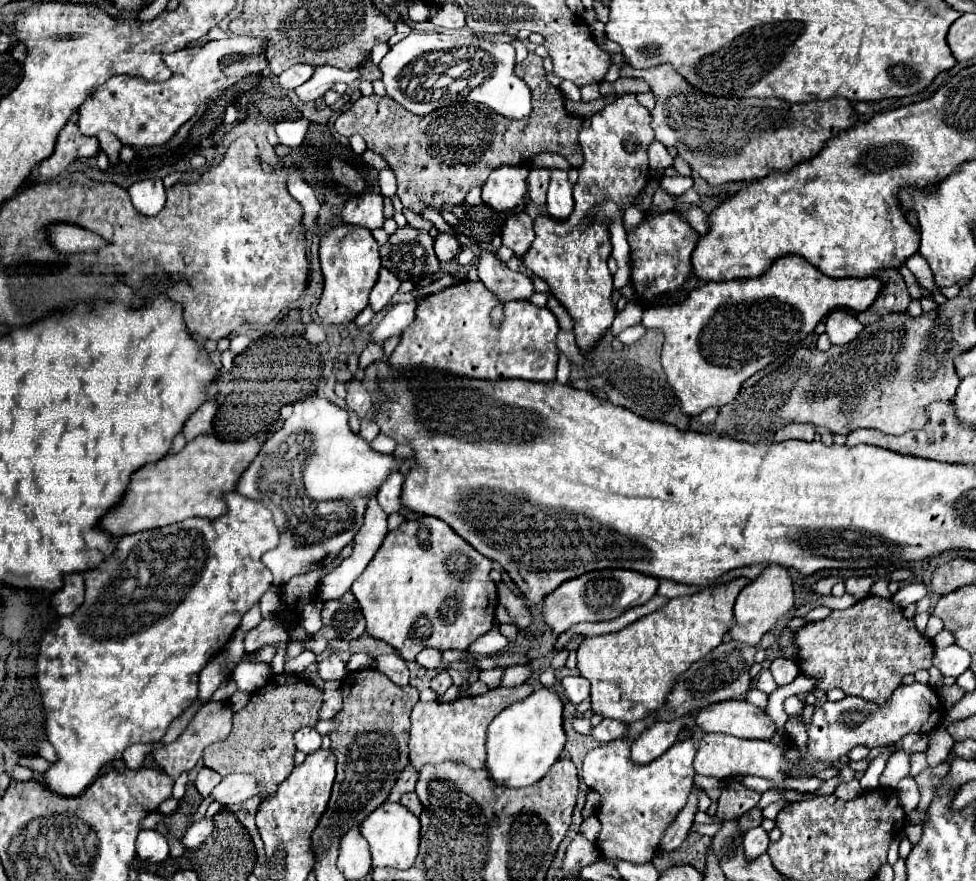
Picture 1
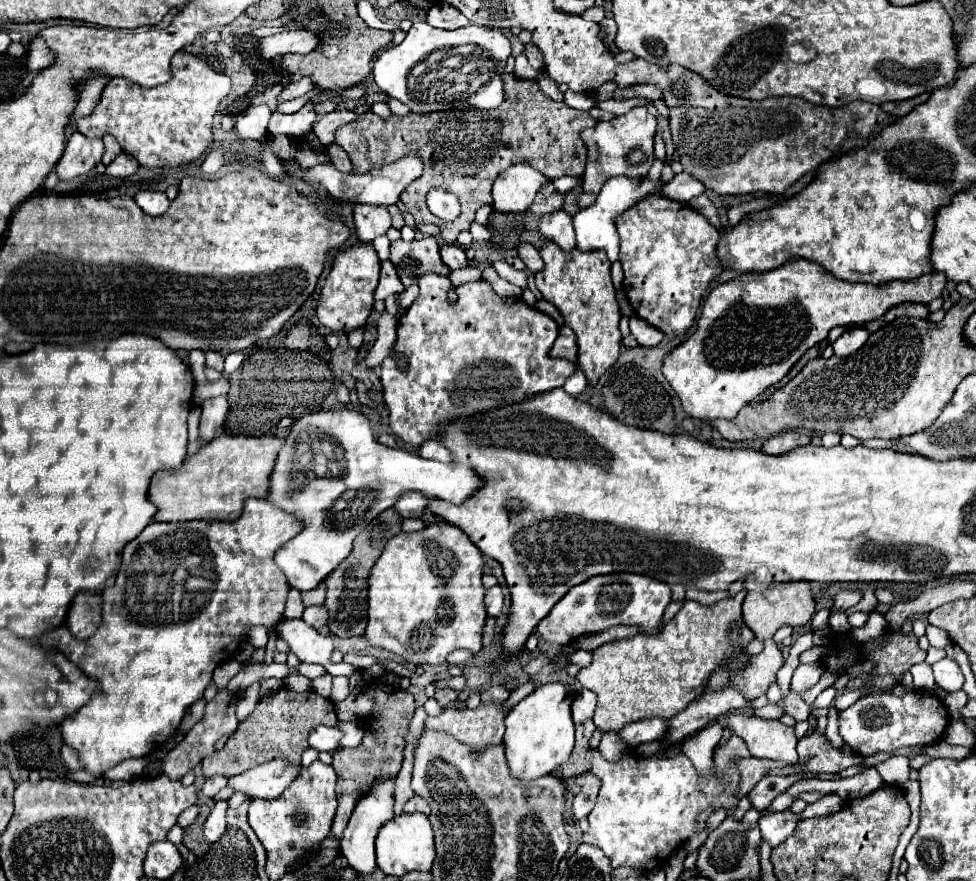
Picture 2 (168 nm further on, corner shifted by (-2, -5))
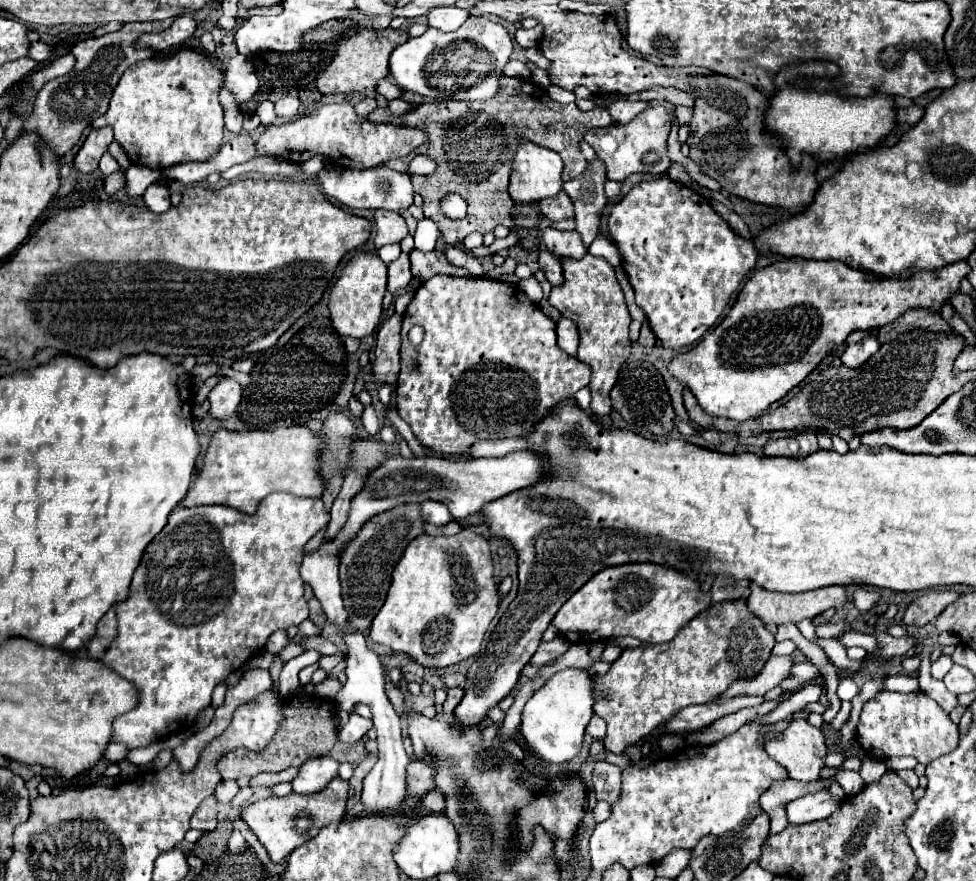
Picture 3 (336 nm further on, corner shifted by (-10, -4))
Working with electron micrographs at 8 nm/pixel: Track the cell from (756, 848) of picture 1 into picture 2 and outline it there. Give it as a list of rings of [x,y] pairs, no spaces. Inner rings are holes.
[[[788,811],[786,813],[770,813],[758,821],[762,839],[768,841],[770,847],[778,847],[780,843],[784,843],[786,837],[794,831],[796,823],[798,823],[798,815],[788,813]]]

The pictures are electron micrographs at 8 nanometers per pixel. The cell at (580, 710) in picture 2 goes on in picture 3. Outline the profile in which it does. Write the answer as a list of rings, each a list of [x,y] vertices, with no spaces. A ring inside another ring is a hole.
[[[596,714],[592,716],[592,720],[590,720],[590,724],[588,724],[588,734],[592,736],[592,738],[596,738],[596,740],[604,740],[604,736],[606,736],[606,726],[604,726],[604,720],[600,720]]]

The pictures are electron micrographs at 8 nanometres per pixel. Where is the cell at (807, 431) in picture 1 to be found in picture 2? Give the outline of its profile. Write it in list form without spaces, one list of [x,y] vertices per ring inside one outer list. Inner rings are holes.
[[[786,431],[780,433],[776,437],[770,437],[764,445],[762,451],[768,455],[782,455],[786,451],[792,451],[794,447],[800,445],[808,445],[810,443],[810,435],[808,433],[798,433],[798,431]]]

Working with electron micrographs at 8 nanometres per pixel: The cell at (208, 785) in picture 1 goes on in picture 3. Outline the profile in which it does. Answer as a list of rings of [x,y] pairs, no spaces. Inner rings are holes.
[[[222,780],[222,782],[216,786],[214,796],[216,796],[220,802],[230,804],[238,790],[240,790],[240,786],[238,786],[238,782],[236,782],[236,780]]]

